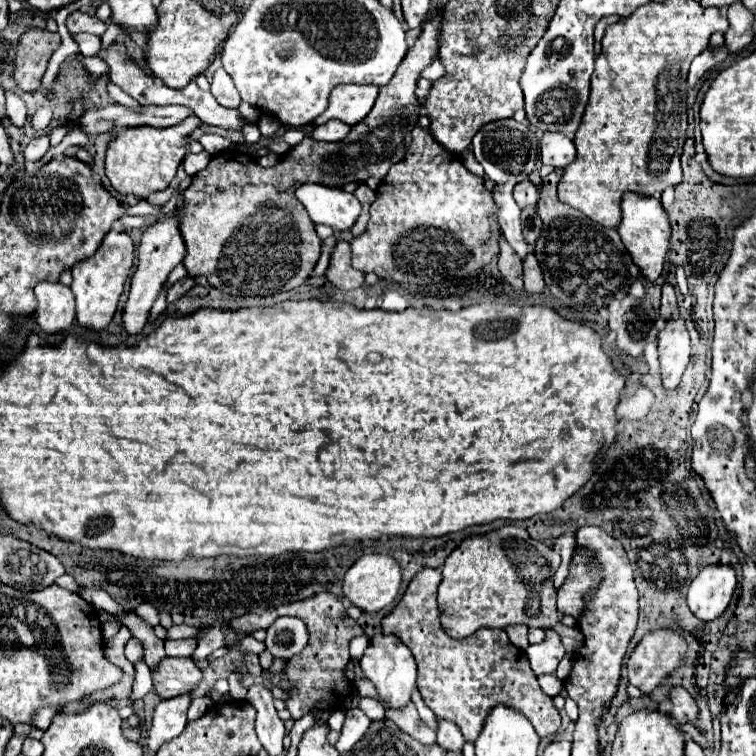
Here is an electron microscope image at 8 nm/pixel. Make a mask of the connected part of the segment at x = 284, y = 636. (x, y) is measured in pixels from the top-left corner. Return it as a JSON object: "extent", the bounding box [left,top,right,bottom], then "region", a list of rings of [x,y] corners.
{"extent":[266,616,308,658],"region":[[[280,616],[268,628],[266,648],[272,652],[274,658],[292,658],[298,654],[308,642],[306,624],[300,618]]]}

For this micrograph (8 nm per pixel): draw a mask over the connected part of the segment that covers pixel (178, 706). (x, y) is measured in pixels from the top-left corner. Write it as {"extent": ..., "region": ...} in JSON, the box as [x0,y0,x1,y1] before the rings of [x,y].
{"extent":[148,694,190,752],"region":[[[182,694],[180,698],[162,700],[154,710],[154,720],[148,736],[150,752],[158,752],[162,744],[176,738],[186,724],[186,710],[190,706],[190,694]]]}

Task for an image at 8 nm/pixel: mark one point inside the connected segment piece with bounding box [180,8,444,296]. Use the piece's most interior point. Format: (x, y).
(244, 230)

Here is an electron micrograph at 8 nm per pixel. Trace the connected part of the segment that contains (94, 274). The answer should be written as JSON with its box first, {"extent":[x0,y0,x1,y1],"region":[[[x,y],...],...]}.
{"extent":[72,230,134,330],"region":[[[110,230],[102,244],[98,246],[96,254],[80,260],[74,268],[72,268],[72,292],[76,296],[76,324],[78,326],[86,326],[86,328],[94,328],[94,330],[102,330],[110,324],[120,294],[124,290],[124,282],[132,270],[134,264],[134,242],[126,232],[118,232],[118,230]]]}

